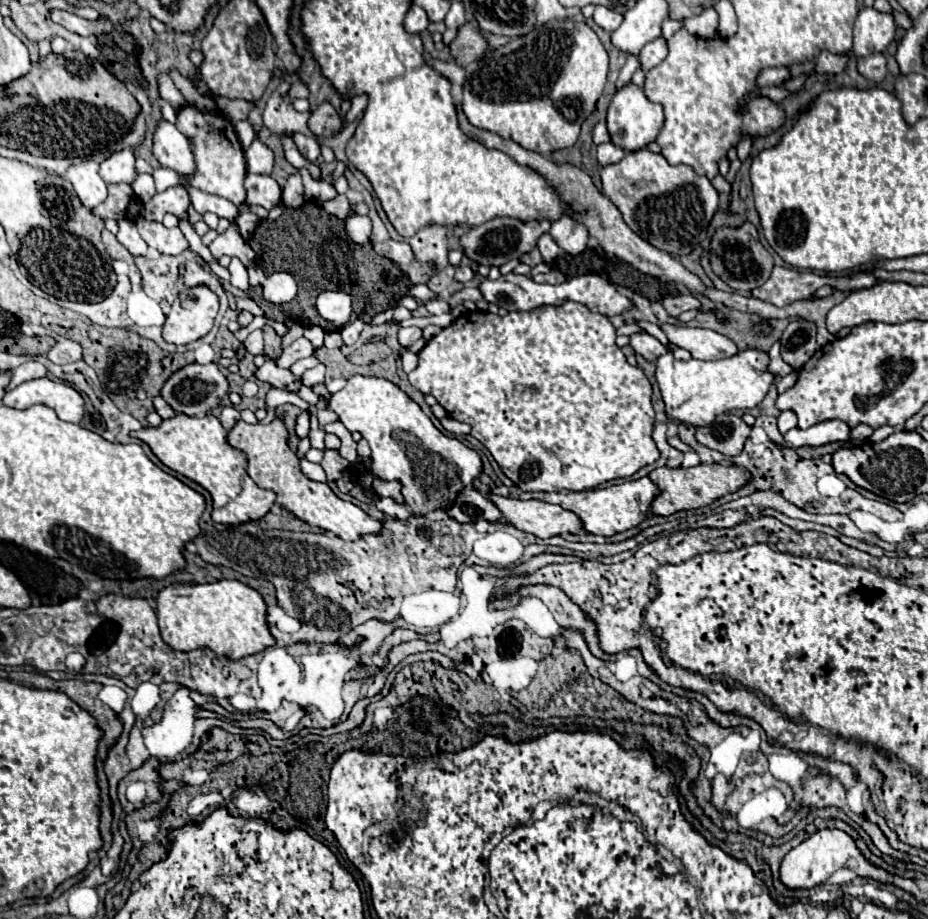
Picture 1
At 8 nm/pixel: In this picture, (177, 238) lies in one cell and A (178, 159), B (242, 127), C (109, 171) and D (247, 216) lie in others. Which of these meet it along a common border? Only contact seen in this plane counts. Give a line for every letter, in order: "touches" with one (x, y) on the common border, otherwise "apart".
A: apart
B: apart
C: apart
D: apart

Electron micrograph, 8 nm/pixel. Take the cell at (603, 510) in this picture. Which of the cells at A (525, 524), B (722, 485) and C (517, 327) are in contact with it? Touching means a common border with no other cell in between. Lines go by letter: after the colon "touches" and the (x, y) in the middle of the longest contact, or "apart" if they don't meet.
A: touches (545, 502)
B: touches (655, 495)
C: touches (553, 491)

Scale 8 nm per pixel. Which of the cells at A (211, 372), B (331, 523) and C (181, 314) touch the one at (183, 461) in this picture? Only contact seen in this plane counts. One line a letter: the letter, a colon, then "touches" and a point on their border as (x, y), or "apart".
A: touches (194, 415)
B: touches (247, 471)
C: apart

